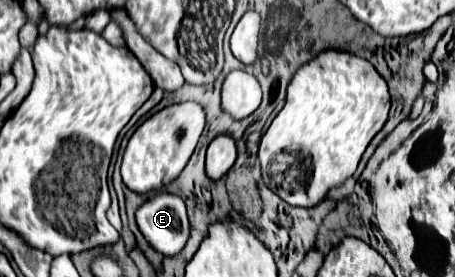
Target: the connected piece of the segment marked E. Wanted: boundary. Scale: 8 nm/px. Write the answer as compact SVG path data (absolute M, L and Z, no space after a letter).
M162 192L136 210L136 222L150 246L162 256L176 256L188 240L190 224L180 196Z

